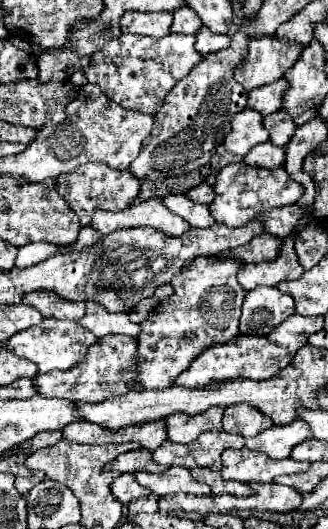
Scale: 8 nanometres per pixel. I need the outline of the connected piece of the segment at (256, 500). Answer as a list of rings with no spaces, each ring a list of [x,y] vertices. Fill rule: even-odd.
[[[249,484],[255,494],[237,498],[223,496],[223,512],[237,510],[269,510],[269,512],[291,512],[301,504],[301,494],[295,488],[281,484]]]

